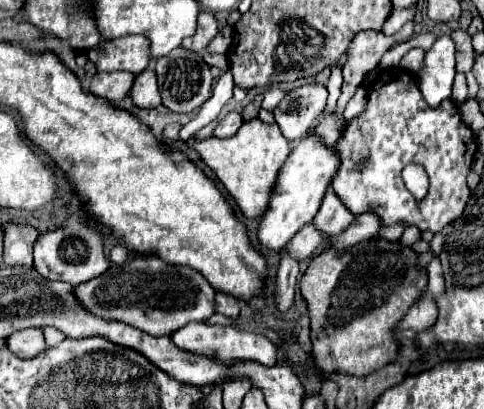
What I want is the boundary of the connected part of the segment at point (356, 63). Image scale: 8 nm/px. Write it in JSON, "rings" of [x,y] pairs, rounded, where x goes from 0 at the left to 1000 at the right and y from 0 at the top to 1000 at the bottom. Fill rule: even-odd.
{"rings":[[[841,54],[833,68],[810,88],[791,78],[742,78],[721,122],[721,147],[709,161],[709,210],[705,235],[696,244],[696,284],[709,279],[717,244],[746,210],[746,196],[758,176],[771,176],[787,147],[787,137],[822,108],[845,98],[855,83],[857,56]]]}

